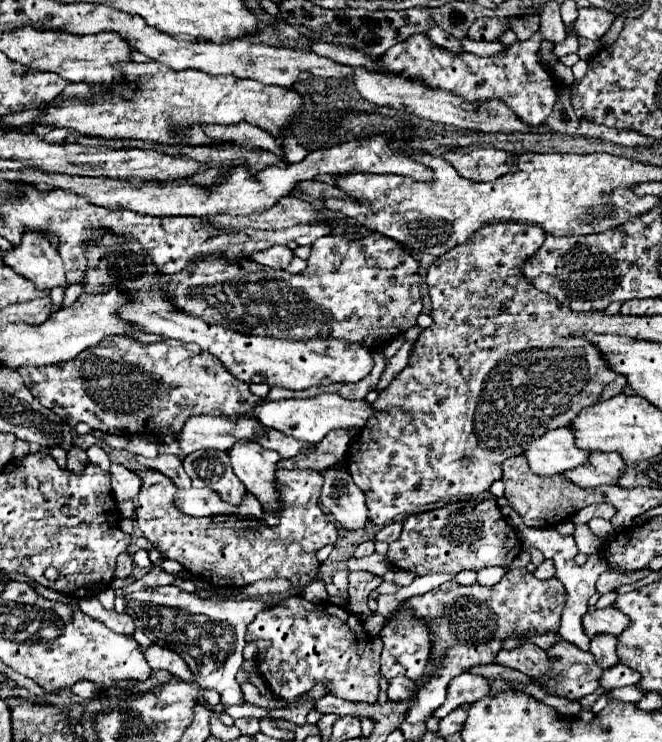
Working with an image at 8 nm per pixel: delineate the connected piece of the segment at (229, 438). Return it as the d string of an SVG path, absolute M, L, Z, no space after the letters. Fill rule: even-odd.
M196 416L190 418L178 438L184 454L192 454L202 448L214 448L226 452L236 440L258 440L266 428L256 418L228 420L226 416Z

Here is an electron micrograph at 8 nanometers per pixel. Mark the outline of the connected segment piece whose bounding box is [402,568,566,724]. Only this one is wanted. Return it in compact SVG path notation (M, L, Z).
M514 568L494 586L480 584L458 584L446 582L426 594L406 600L402 606L410 606L414 614L432 624L436 634L430 662L436 662L438 674L426 682L418 692L416 706L408 712L408 722L426 722L432 712L444 702L448 682L458 676L464 668L476 664L492 664L498 650L502 650L504 640L512 634L526 632L558 632L560 612L566 602L566 590L558 578L538 580L526 568Z

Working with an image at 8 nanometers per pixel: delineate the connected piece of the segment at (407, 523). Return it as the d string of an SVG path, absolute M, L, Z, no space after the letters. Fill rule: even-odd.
M494 500L482 502L450 502L438 510L412 514L404 520L404 530L396 542L388 548L388 560L398 570L414 572L416 576L424 576L426 572L452 572L452 568L466 566L502 566L510 568L514 558L522 552L522 542L516 530L504 520L498 504Z

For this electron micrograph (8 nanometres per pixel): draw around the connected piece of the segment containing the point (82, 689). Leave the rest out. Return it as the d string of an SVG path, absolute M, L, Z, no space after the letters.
M88 680L76 682L70 690L72 690L72 694L76 694L76 696L80 696L80 698L84 698L84 700L92 700L92 698L96 698L98 692L100 692L100 688L98 688L96 684L88 682Z

